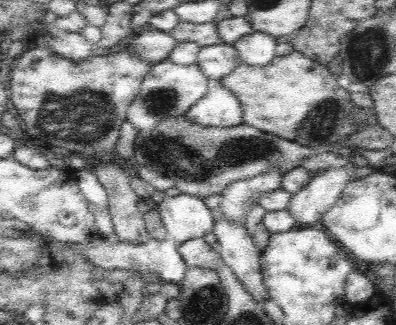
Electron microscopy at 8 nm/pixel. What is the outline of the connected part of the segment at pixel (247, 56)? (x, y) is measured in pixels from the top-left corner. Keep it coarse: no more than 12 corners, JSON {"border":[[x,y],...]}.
{"border":[[252,31],[233,43],[240,61],[268,65],[275,37]]}

